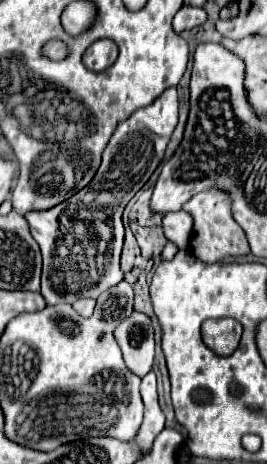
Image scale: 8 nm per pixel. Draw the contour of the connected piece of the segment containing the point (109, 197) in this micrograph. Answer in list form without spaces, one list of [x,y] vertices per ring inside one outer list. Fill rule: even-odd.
[[[170,87],[152,105],[134,111],[126,121],[118,123],[118,127],[114,129],[114,133],[104,149],[102,165],[100,165],[98,173],[94,175],[94,179],[90,181],[90,185],[86,185],[86,189],[80,189],[74,197],[66,199],[66,203],[60,203],[50,211],[30,211],[24,215],[30,223],[30,233],[42,251],[44,269],[42,269],[40,293],[48,305],[74,303],[80,297],[98,299],[100,293],[104,293],[108,287],[122,281],[124,275],[118,265],[122,239],[124,239],[124,227],[120,221],[122,211],[124,211],[126,203],[136,195],[136,191],[140,191],[146,185],[150,175],[156,171],[156,167],[164,159],[164,151],[166,151],[176,125],[178,125],[178,97],[176,97],[176,87]]]

